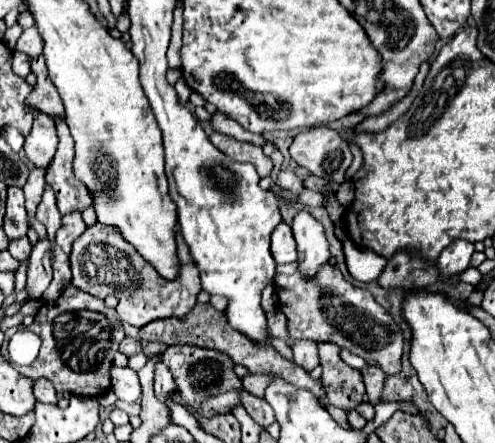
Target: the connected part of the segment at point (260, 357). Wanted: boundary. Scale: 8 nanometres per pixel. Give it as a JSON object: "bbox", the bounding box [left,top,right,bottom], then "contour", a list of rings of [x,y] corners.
{"bbox":[140,304,324,398],"contour":[[[196,304],[196,308],[192,312],[188,312],[188,316],[182,316],[180,320],[154,320],[152,324],[146,324],[144,328],[140,328],[140,340],[154,340],[154,342],[162,342],[166,346],[172,346],[172,344],[194,344],[194,346],[214,348],[214,350],[220,350],[220,352],[226,352],[228,356],[232,356],[232,360],[236,364],[246,366],[252,374],[276,372],[276,374],[284,376],[288,382],[292,382],[294,386],[310,390],[314,396],[324,398],[324,388],[322,388],[320,380],[312,380],[310,374],[304,368],[296,366],[294,362],[288,362],[276,350],[260,348],[252,340],[248,340],[246,336],[240,336],[240,332],[236,332],[236,330],[232,330],[228,326],[224,312],[214,310],[210,304]]]}

